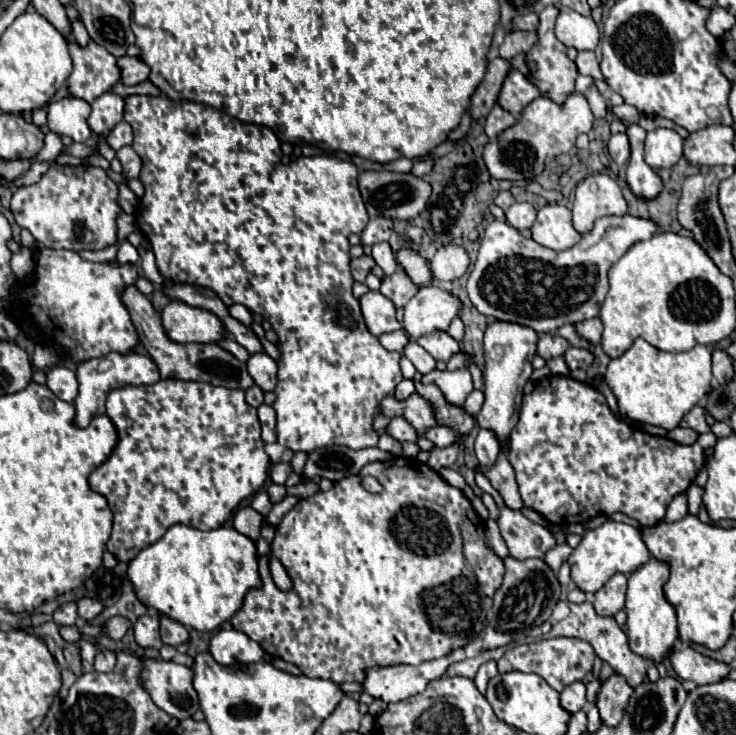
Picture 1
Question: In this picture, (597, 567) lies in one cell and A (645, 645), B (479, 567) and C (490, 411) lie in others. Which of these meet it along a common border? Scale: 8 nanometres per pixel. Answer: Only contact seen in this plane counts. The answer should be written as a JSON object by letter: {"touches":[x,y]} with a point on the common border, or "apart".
{"A":{"touches":[641,566]},"B":"apart","C":"apart"}

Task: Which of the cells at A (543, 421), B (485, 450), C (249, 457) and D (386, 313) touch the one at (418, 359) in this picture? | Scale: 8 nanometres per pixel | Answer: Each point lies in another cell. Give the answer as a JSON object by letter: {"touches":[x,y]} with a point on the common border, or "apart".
{"A":"apart","B":"apart","C":"apart","D":"apart"}

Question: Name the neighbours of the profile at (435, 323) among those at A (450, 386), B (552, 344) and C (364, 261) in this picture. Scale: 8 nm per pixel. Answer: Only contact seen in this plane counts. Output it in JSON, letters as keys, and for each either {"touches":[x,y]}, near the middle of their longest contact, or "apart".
{"A":"apart","B":"apart","C":"apart"}

